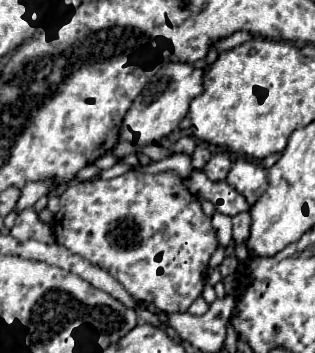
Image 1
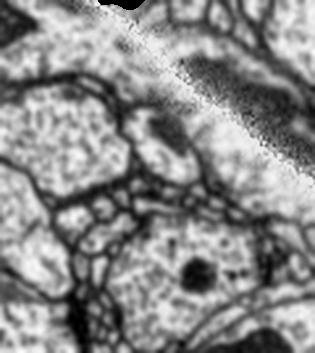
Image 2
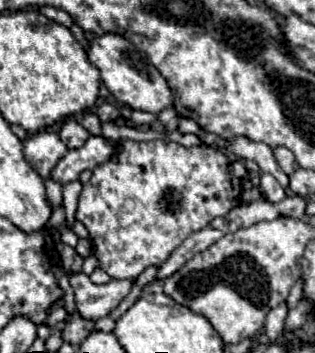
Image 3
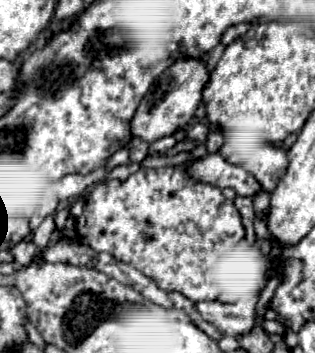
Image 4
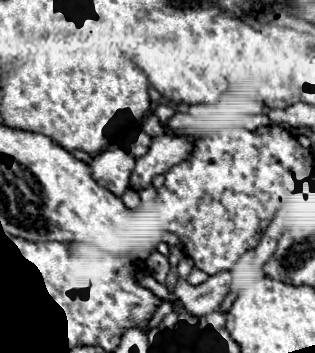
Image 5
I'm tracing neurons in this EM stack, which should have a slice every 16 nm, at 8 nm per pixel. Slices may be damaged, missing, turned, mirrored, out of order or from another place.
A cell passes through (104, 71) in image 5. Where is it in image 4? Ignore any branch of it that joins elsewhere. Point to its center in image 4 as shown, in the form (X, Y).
(265, 84)

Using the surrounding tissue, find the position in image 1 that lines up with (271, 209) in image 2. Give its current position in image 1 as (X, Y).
(51, 168)

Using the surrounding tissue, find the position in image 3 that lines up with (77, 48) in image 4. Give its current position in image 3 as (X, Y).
(216, 11)

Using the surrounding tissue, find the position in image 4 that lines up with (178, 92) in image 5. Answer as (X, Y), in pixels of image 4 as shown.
(178, 119)

